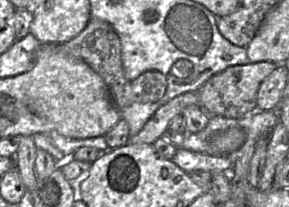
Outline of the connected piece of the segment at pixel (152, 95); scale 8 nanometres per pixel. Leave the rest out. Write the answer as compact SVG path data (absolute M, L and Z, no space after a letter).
M91 19L86 28L79 33L74 39L66 43L44 43L40 44L36 49L35 60L37 58L37 54L42 49L56 49L58 53L65 53L71 57L80 59L88 64L106 83L111 98L115 104L115 106L121 110L125 107L130 106L133 103L152 103L159 101L167 87L167 82L165 76L158 71L147 71L141 74L136 79L130 81L125 77L122 59L121 59L121 42L119 36L117 35L114 28L106 21L100 19Z

